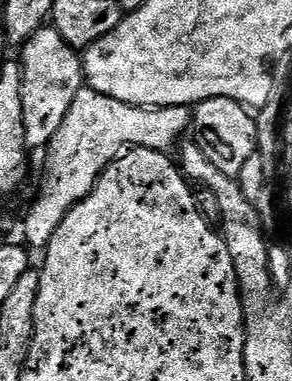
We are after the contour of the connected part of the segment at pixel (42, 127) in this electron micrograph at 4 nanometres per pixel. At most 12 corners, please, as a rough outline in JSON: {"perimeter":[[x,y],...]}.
{"perimeter":[[53,26],[21,45],[24,138],[45,149],[84,87]]}

